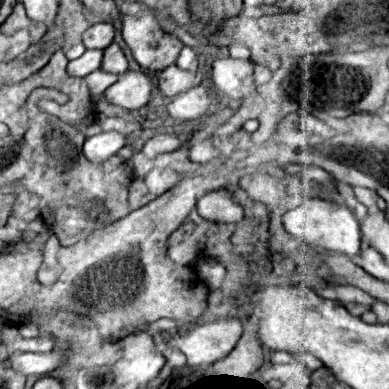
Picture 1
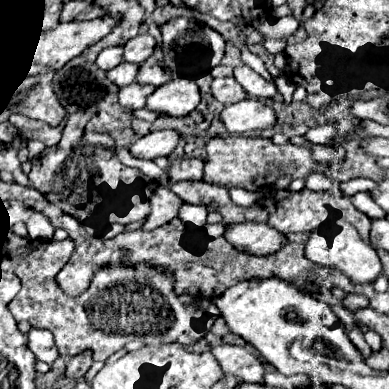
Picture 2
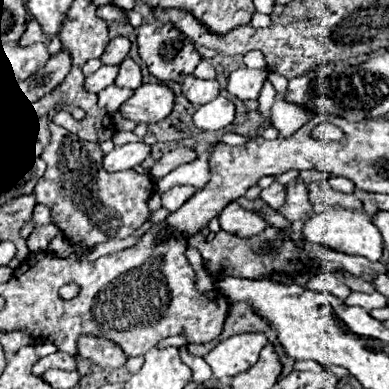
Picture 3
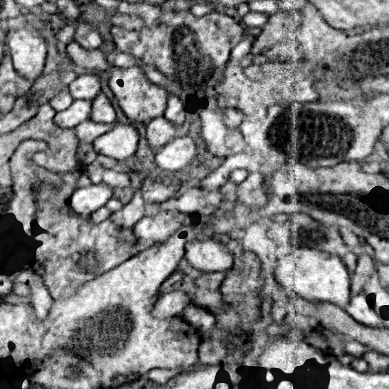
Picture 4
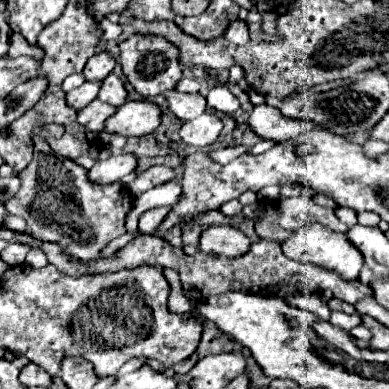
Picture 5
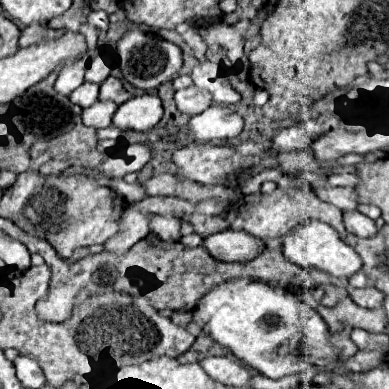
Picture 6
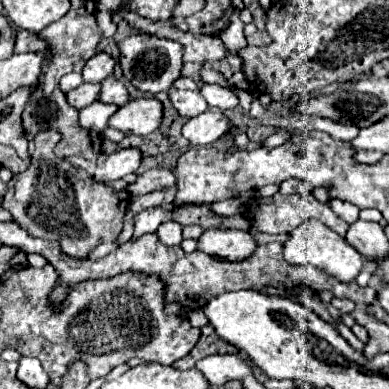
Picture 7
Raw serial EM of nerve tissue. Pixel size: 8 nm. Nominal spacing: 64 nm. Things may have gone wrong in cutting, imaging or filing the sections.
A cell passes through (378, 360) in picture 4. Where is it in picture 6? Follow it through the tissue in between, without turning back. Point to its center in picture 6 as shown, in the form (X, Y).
(347, 314)

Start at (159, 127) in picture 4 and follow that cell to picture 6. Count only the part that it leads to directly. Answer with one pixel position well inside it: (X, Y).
(191, 101)

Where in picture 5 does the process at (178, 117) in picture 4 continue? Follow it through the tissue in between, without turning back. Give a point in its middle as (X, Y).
(188, 85)

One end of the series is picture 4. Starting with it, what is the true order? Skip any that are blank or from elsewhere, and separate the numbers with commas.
4, 1, 3, 5, 7, 2, 6

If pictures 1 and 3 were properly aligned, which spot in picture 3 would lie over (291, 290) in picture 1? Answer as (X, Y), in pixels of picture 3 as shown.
(315, 298)

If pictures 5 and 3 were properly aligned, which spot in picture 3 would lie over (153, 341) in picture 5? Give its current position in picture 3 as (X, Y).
(174, 325)

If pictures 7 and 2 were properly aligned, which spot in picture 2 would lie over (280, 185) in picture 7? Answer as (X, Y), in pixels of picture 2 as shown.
(309, 182)

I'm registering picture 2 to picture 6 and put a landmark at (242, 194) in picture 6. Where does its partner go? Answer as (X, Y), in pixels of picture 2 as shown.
(270, 187)

